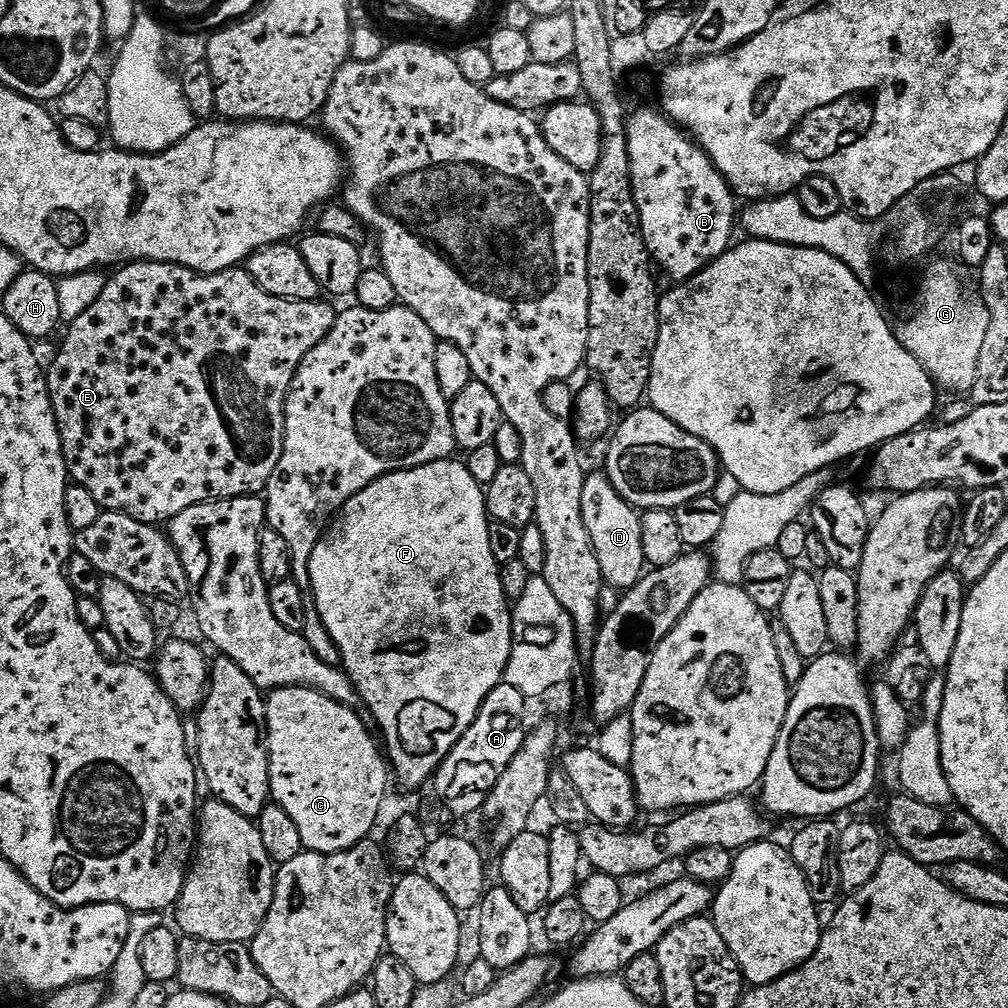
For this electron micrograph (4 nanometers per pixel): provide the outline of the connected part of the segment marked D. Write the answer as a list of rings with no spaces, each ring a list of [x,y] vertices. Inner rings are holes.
[[[589,471],[582,486],[582,516],[586,530],[592,539],[594,550],[598,554],[598,566],[602,566],[605,585],[612,584],[619,590],[627,590],[646,574],[644,558],[644,531],[640,521],[641,513],[610,482],[603,471]]]

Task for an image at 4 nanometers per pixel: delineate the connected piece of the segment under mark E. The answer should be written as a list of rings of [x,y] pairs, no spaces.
[[[128,262],[120,270],[113,280],[111,277],[105,283],[100,298],[89,306],[86,314],[71,321],[69,344],[57,354],[52,369],[49,367],[46,372],[69,477],[90,490],[101,509],[121,512],[143,524],[157,526],[167,525],[169,520],[182,514],[182,510],[190,510],[190,506],[263,493],[284,453],[284,415],[296,371],[310,350],[321,344],[336,325],[337,309],[320,300],[283,300],[266,294],[244,270],[205,274],[183,268],[181,264],[155,262]]]

